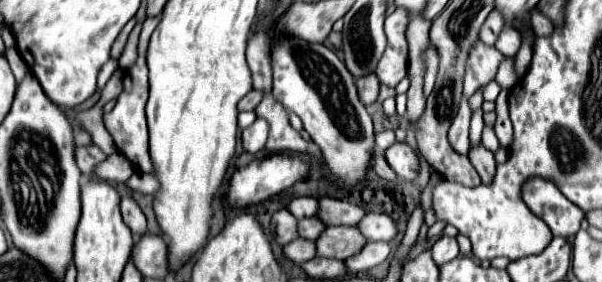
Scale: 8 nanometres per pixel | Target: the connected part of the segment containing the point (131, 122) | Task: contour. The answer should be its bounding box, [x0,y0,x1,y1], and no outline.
[105,19,159,173]

